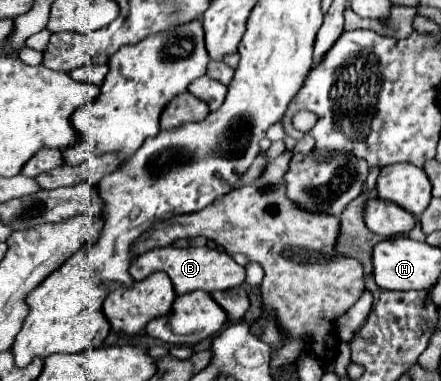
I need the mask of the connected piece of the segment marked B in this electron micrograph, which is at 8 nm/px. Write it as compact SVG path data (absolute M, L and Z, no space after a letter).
M176 246L156 248L156 250L140 254L132 262L128 272L134 280L144 280L158 270L162 270L170 276L176 294L186 294L186 292L192 292L192 290L204 290L204 292L228 290L232 286L240 286L246 278L244 266L236 264L230 254L220 252L218 248L208 248L208 246L200 246L200 248L176 248Z

